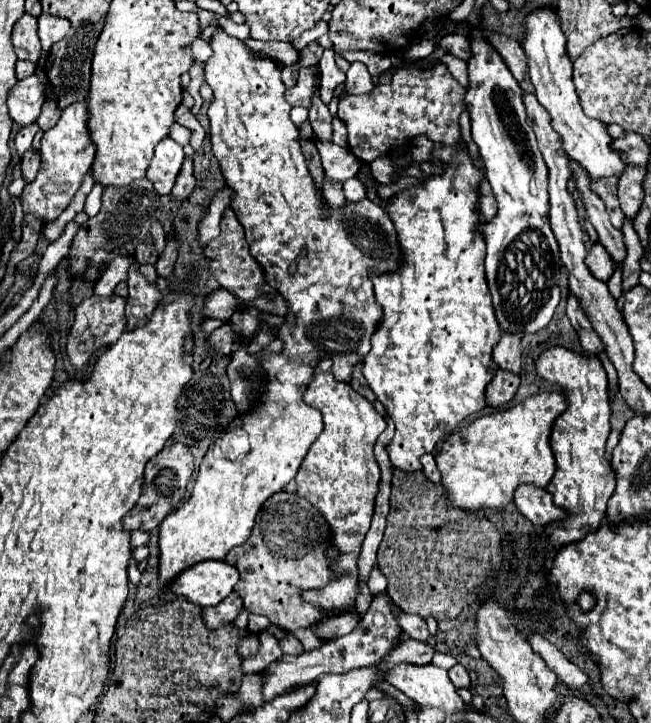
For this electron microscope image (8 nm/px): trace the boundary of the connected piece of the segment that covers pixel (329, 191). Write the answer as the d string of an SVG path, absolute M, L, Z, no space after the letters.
M323 179L323 197L327 199L327 203L331 205L331 207L335 207L335 209L339 209L347 199L345 199L345 195L343 195L343 187L341 187L341 183L337 183L337 181L331 181L331 179Z

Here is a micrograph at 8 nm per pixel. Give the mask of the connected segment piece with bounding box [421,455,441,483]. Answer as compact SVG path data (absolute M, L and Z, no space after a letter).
M425 455L425 457L421 459L421 463L423 463L423 471L425 471L425 475L427 475L431 481L439 483L441 475L439 475L439 471L437 471L437 465L435 465L435 459L433 459L433 455Z

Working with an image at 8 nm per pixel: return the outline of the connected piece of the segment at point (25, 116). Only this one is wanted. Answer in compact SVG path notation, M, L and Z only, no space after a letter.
M37 75L17 81L15 87L9 91L9 99L7 99L9 115L19 125L35 123L43 103L45 103L45 87Z

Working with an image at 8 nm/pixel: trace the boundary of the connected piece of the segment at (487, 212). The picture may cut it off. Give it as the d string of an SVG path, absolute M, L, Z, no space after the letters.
M489 195L489 197L481 197L481 217L483 219L491 219L493 213L495 213L497 205L495 205L495 197Z

